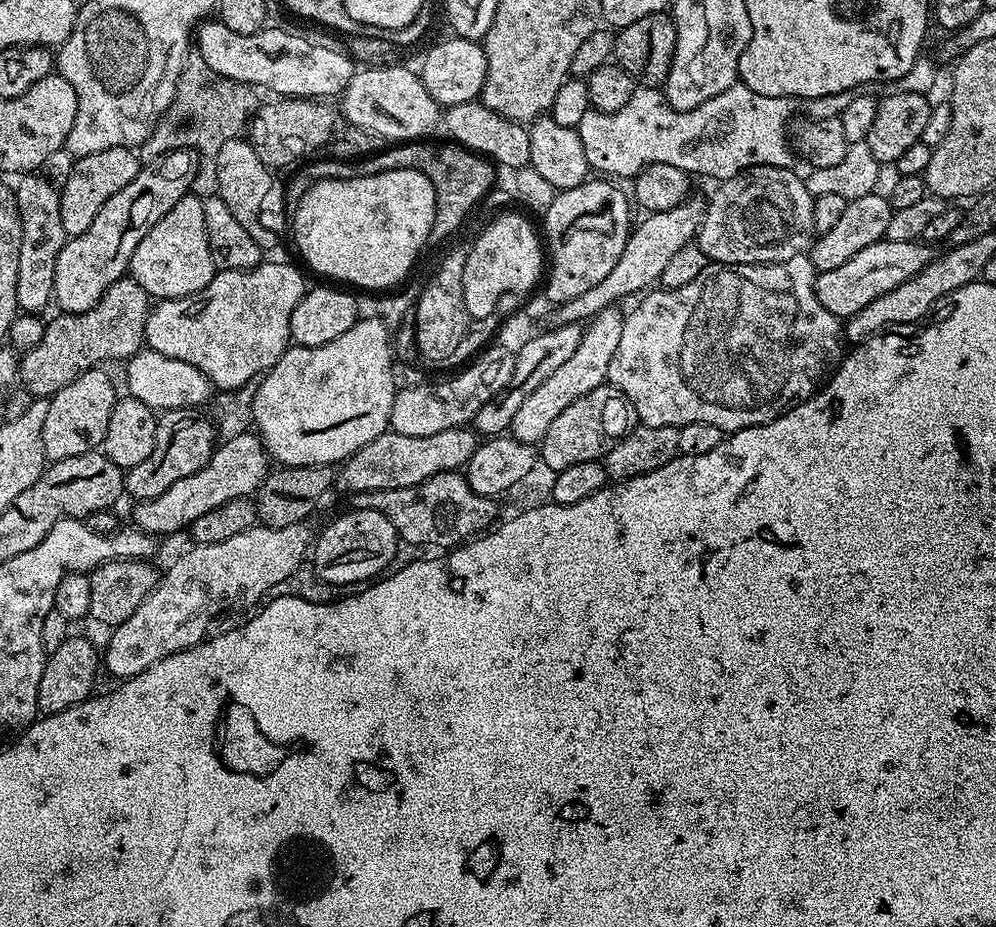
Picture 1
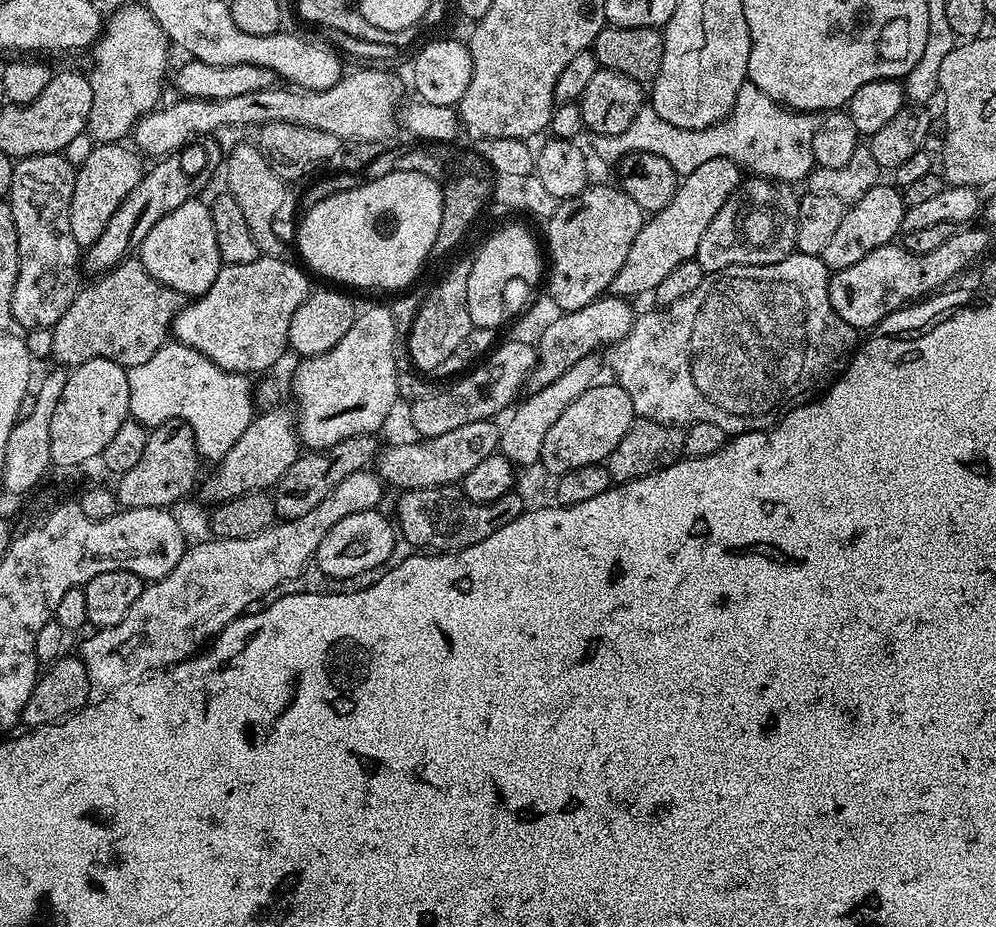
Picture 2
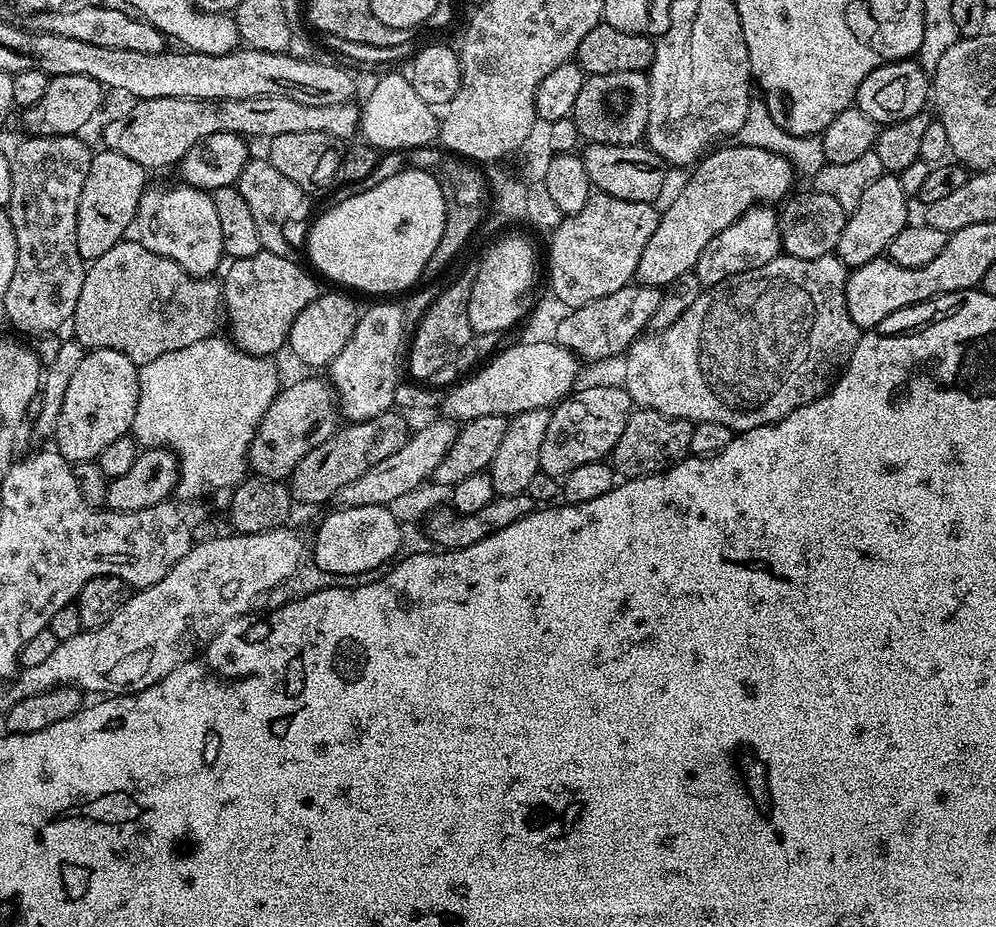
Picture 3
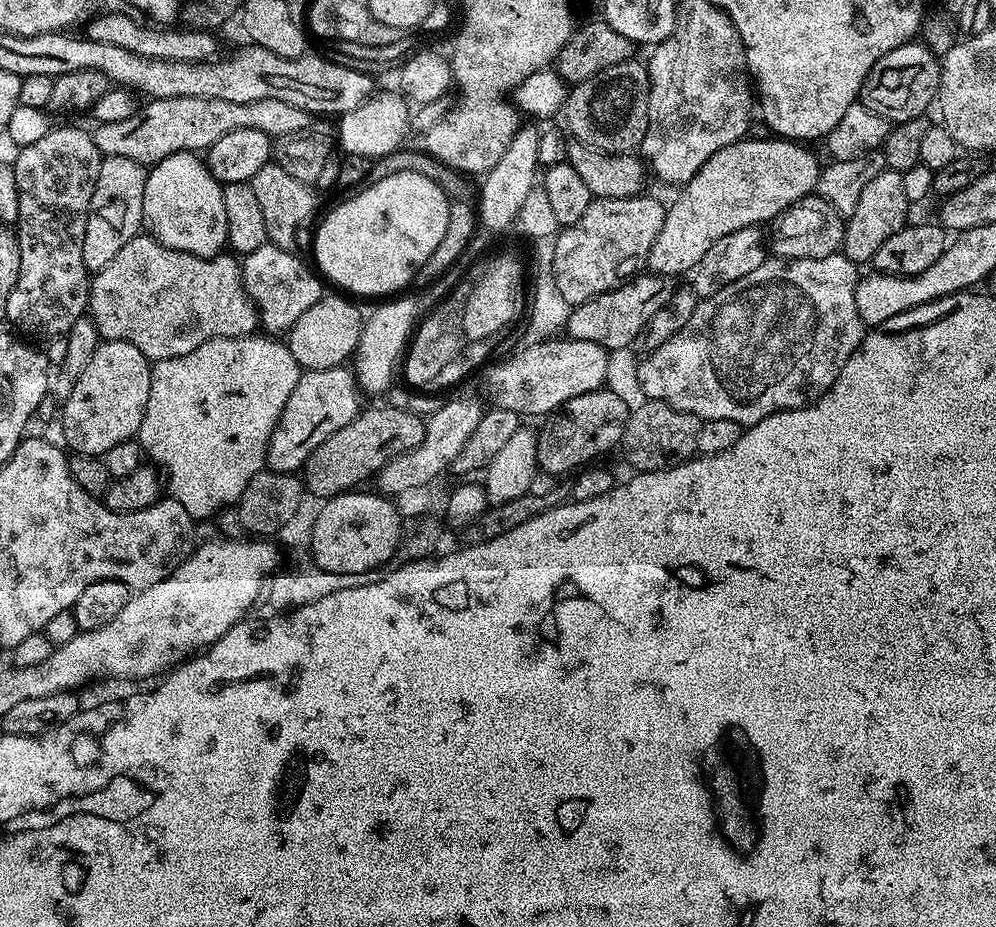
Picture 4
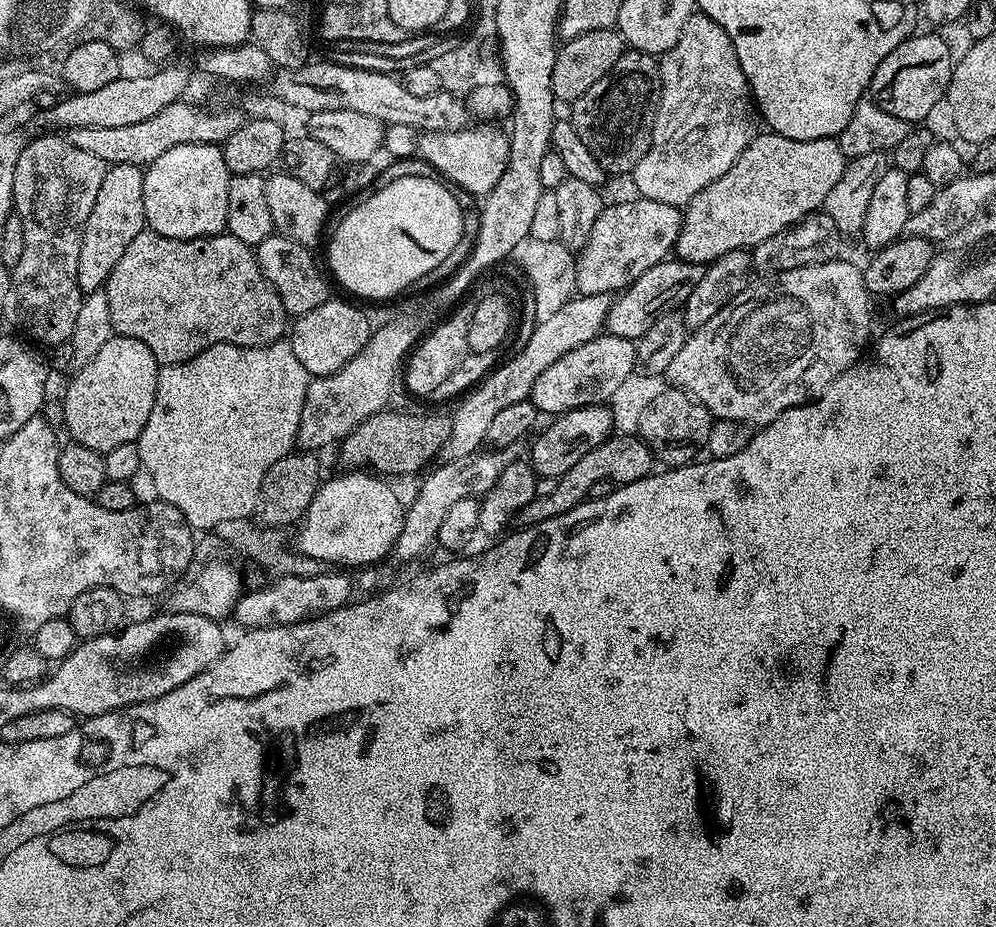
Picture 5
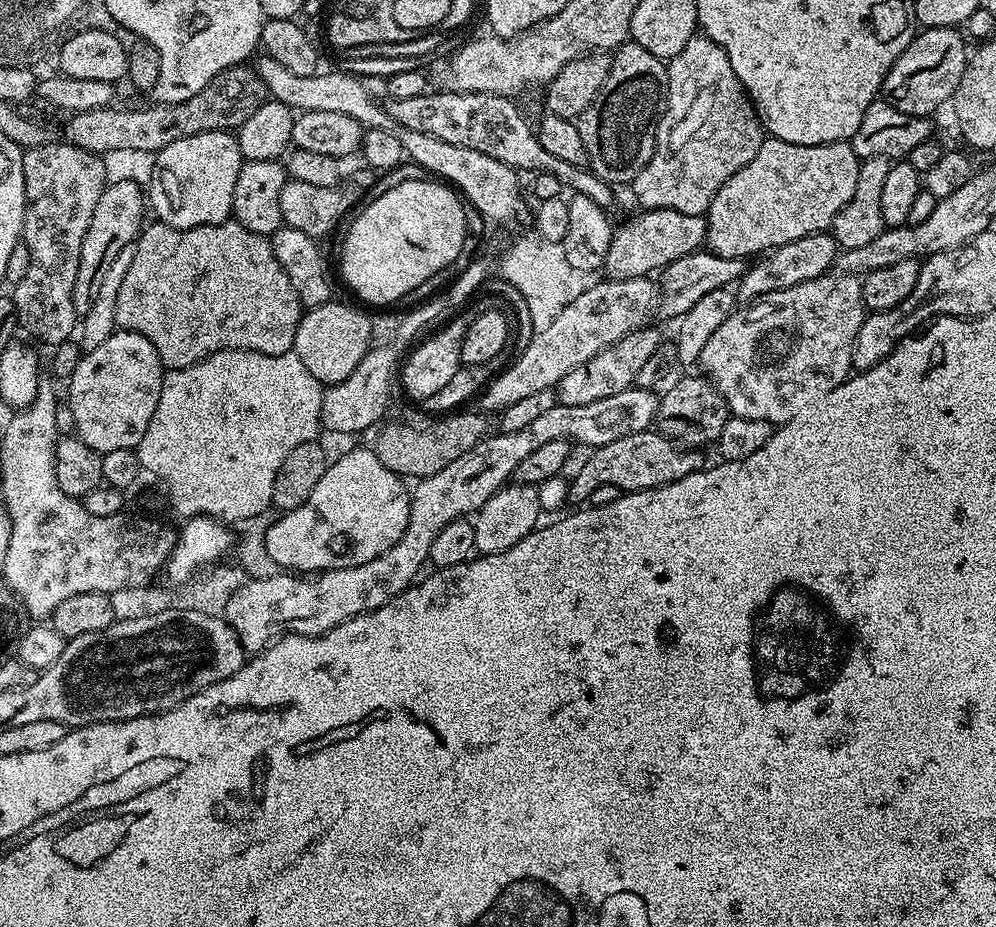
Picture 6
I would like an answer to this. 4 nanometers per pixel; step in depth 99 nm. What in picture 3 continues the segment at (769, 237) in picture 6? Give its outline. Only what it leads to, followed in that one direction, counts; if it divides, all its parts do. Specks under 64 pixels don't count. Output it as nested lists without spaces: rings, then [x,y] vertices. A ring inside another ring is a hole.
[[[732,143],[729,148],[717,147],[709,151],[695,165],[696,173],[685,182],[672,205],[660,212],[658,226],[654,234],[650,234],[650,242],[646,242],[646,250],[642,250],[642,258],[636,267],[635,279],[639,283],[653,286],[674,283],[679,276],[695,269],[702,250],[706,250],[726,226],[746,214],[746,210],[754,205],[768,206],[776,202],[772,200],[783,201],[793,191],[794,169],[786,156],[758,146]]]

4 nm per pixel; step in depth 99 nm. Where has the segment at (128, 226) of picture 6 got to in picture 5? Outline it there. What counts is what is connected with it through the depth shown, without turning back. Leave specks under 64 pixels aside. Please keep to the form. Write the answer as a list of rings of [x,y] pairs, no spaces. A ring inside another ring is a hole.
[[[114,164],[107,169],[99,187],[98,196],[94,201],[94,208],[90,212],[89,220],[81,234],[81,250],[78,257],[78,286],[80,291],[87,294],[98,292],[108,282],[108,275],[118,266],[118,258],[126,254],[126,246],[138,238],[138,234],[145,231],[144,219],[144,168],[138,164]]]

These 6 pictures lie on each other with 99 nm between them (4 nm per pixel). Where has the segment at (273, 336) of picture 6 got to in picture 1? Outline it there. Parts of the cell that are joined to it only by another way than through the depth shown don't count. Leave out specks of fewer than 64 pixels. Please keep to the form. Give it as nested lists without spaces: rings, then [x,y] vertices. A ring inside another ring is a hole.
[[[125,278],[111,284],[90,310],[56,314],[52,321],[47,321],[42,342],[19,357],[18,376],[23,387],[33,397],[51,398],[62,386],[74,382],[74,378],[103,365],[103,360],[127,362],[145,347],[144,331],[149,311],[148,292],[142,290],[138,282]]]

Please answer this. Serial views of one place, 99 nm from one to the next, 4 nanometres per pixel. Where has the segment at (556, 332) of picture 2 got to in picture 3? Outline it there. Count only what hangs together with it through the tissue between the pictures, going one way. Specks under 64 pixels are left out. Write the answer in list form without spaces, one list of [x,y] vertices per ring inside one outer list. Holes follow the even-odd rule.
[[[630,282],[622,290],[614,290],[606,298],[598,298],[594,302],[586,302],[586,306],[568,311],[559,323],[555,343],[570,350],[581,361],[608,360],[611,356],[619,357],[627,353],[628,348],[639,340],[648,328],[650,318],[654,318],[654,310],[658,310],[662,292],[651,284]]]

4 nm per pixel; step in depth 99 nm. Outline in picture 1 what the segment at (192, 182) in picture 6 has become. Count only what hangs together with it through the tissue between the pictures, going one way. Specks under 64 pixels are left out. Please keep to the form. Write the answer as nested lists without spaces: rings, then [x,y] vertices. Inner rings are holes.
[[[189,194],[178,202],[174,202],[174,210],[170,210],[170,214],[163,216],[149,230],[146,238],[142,238],[142,242],[138,242],[138,250],[134,250],[128,263],[130,278],[134,282],[138,282],[138,286],[142,286],[142,290],[146,290],[149,297],[155,298],[157,301],[177,300],[183,296],[193,296],[195,292],[200,292],[212,281],[217,271],[218,269],[210,258],[210,246],[206,238],[204,202],[201,197],[195,194]]]

